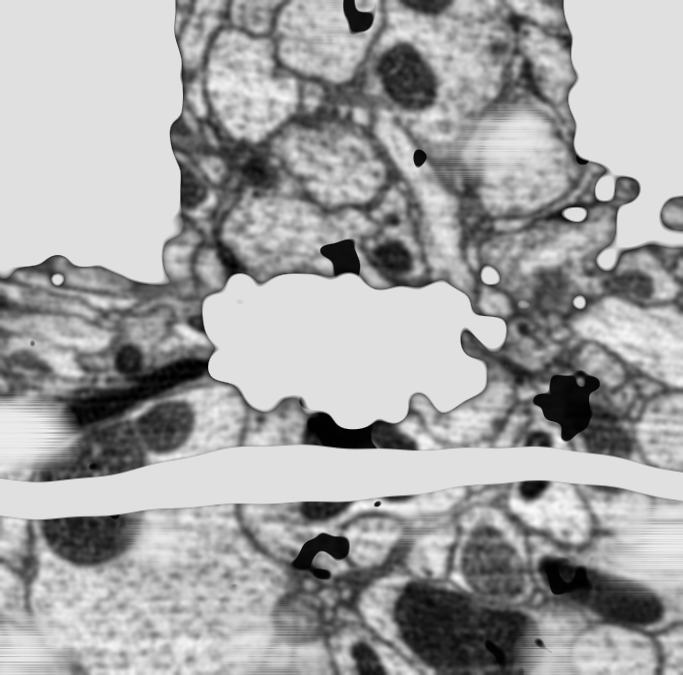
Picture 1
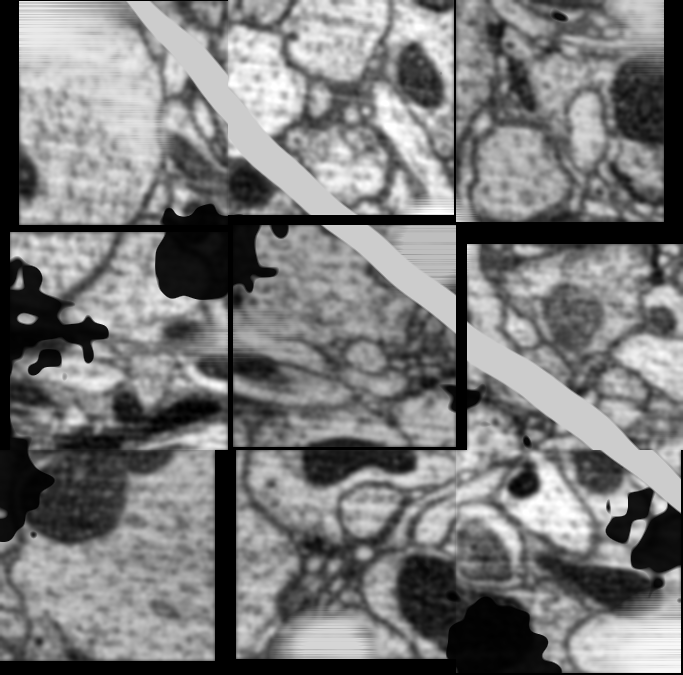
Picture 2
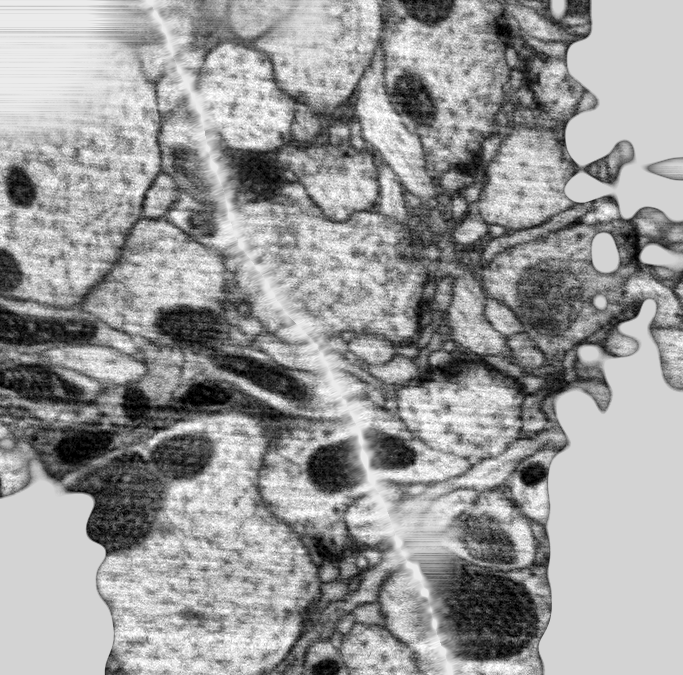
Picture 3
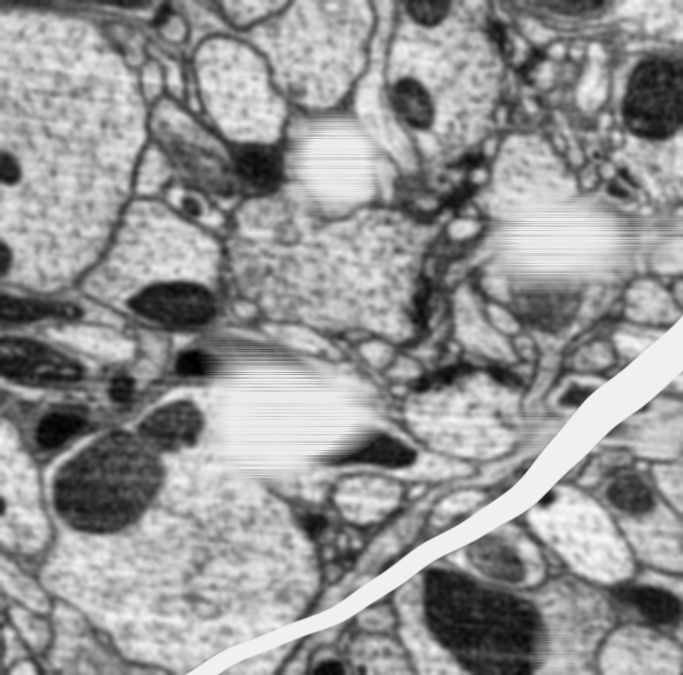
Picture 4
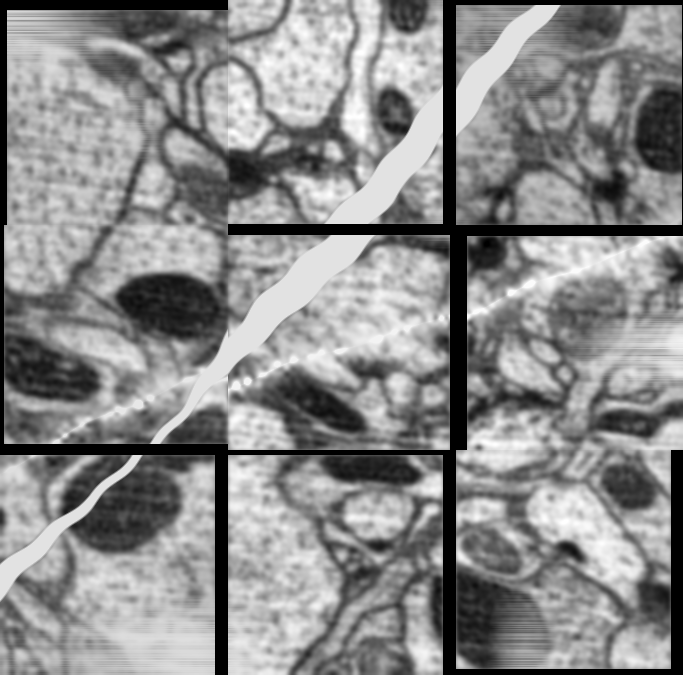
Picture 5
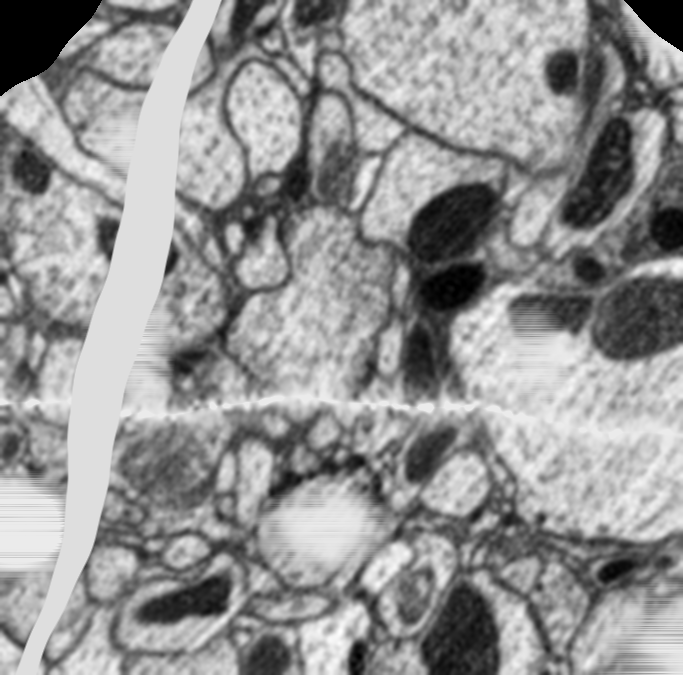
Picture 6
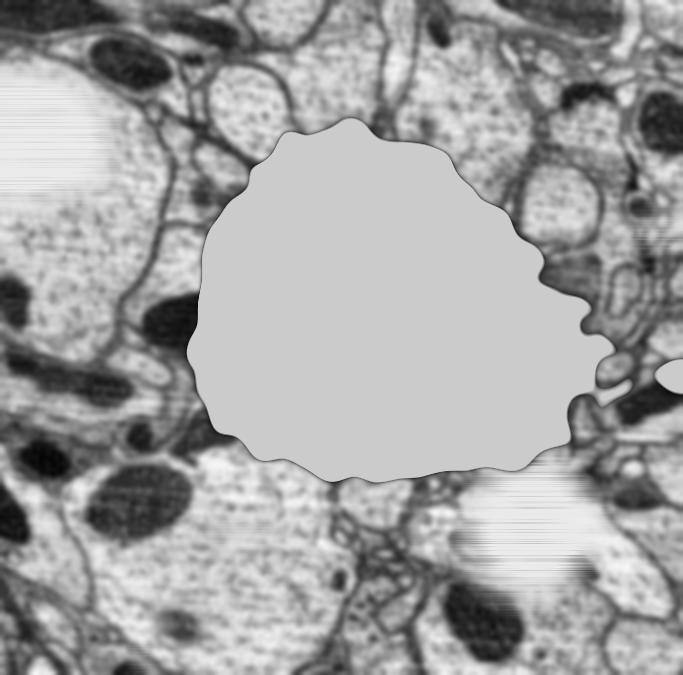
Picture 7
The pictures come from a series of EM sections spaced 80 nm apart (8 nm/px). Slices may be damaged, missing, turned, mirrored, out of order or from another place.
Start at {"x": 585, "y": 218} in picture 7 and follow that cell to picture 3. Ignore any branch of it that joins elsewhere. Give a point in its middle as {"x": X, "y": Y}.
{"x": 530, "y": 180}

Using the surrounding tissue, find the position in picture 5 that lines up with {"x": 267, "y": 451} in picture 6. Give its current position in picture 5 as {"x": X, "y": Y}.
{"x": 508, "y": 368}

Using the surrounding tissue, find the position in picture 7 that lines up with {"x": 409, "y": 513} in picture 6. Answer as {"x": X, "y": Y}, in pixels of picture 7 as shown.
{"x": 428, "y": 486}

